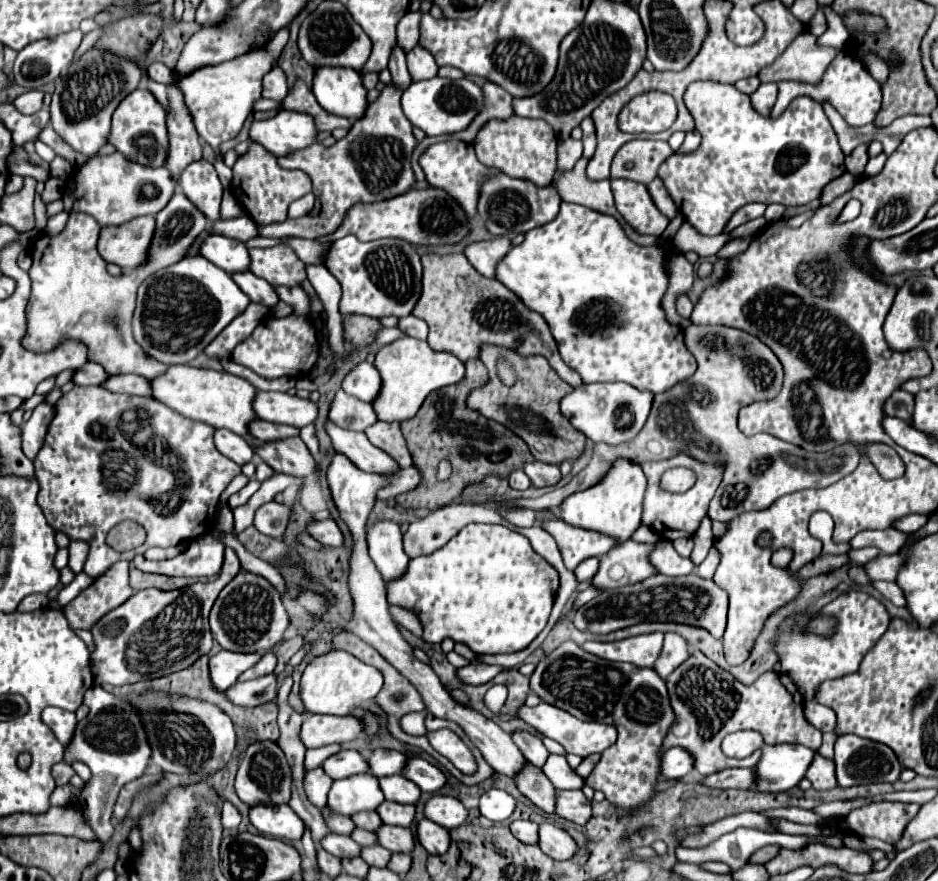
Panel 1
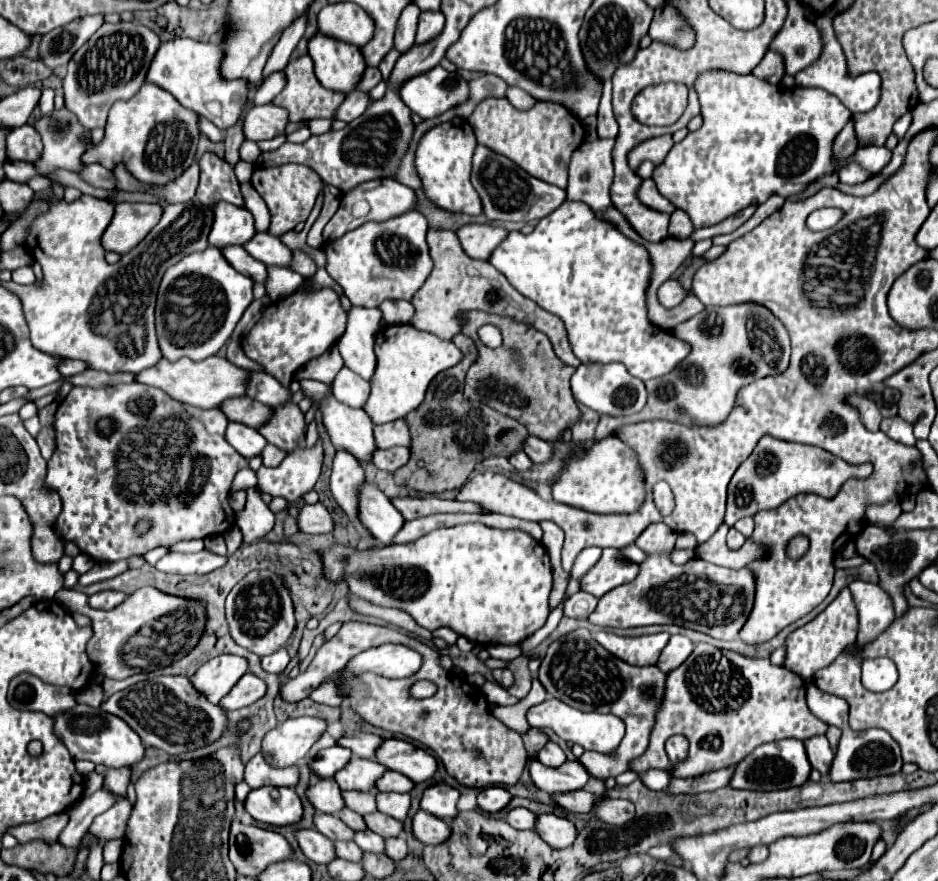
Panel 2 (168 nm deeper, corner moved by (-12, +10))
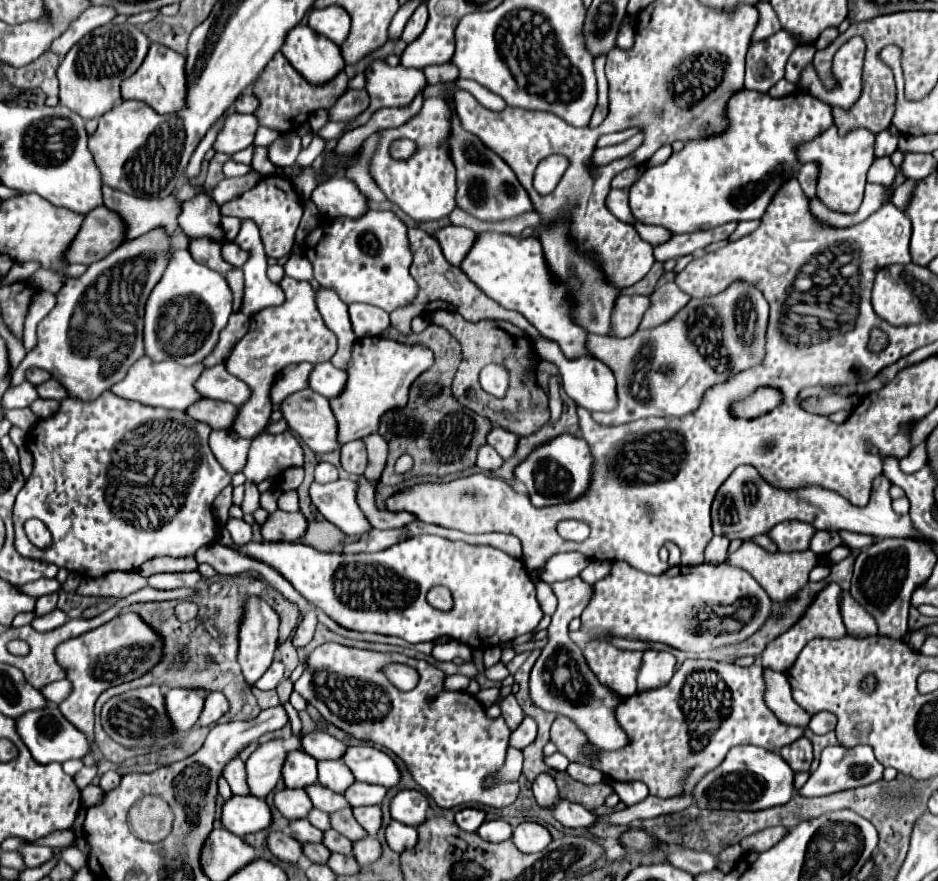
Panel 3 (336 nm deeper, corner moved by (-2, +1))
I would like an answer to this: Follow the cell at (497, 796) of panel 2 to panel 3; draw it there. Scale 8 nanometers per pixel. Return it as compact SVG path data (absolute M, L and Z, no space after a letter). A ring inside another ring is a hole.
M464 808L464 810L456 812L454 822L466 832L476 832L478 826L484 822L484 812L480 812L476 808Z

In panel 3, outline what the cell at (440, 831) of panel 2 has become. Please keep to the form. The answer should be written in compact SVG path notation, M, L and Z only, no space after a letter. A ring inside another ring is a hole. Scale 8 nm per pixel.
M390 822L386 828L386 844L394 850L394 852L402 852L408 850L410 846L414 846L414 842L418 842L418 832L412 826L400 824L400 822Z

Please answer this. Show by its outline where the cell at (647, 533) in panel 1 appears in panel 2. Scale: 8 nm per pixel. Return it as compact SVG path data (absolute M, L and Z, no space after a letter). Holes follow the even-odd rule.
M652 523L644 529L644 533L636 539L636 545L640 549L644 549L648 553L648 559L644 563L640 563L640 573L632 583L620 585L612 591L608 591L606 595L602 595L598 599L598 607L594 609L594 613L588 617L590 623L600 625L600 627L640 627L640 625L664 625L664 623L674 623L674 625L682 625L694 631L702 631L708 633L716 639L736 639L738 631L742 629L744 621L748 619L748 613L752 609L752 601L754 601L754 583L752 583L752 573L748 573L748 569L726 569L726 567L718 567L712 563L706 563L702 559L692 559L684 565L674 565L668 559L668 551L674 547L676 543L676 533L666 525L666 523Z

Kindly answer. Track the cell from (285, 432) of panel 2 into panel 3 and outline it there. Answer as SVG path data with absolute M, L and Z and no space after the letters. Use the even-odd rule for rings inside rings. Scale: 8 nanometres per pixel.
M284 276L278 284L286 290L286 302L276 308L264 308L250 318L250 330L246 336L234 346L230 358L226 360L226 370L248 384L252 390L250 398L238 406L238 414L232 422L232 430L238 432L242 438L254 438L270 422L272 402L270 402L270 388L276 380L276 374L294 362L326 362L334 356L338 348L336 334L328 330L314 306L314 290L310 282L300 282L290 276Z

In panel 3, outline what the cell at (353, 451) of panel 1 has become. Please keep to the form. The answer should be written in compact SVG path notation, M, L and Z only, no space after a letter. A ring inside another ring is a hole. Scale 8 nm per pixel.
M306 388L306 390L294 392L292 396L288 396L282 402L280 410L290 430L300 434L300 438L316 454L342 448L342 444L338 444L336 440L338 428L334 422L334 414L324 396L314 394Z

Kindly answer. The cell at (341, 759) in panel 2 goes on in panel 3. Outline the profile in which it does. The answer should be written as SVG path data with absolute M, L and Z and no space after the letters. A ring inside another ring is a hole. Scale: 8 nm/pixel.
M290 750L282 766L282 780L288 788L304 788L314 784L314 780L318 780L316 760L302 750Z

